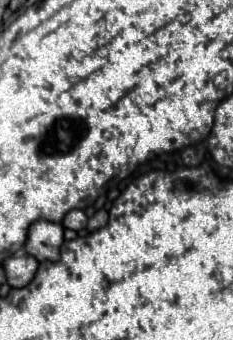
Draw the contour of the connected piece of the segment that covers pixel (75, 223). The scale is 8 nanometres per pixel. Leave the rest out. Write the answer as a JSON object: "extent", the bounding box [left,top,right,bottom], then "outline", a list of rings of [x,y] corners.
{"extent":[61,210,87,230],"outline":[[[73,210],[73,212],[69,212],[69,216],[65,216],[65,220],[61,224],[71,230],[81,230],[87,226],[87,216],[83,210]]]}

